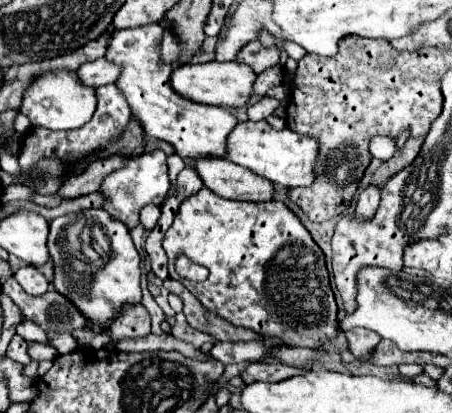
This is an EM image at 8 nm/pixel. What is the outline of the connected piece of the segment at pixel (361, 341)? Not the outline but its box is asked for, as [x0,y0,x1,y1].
[346,328,380,360]

